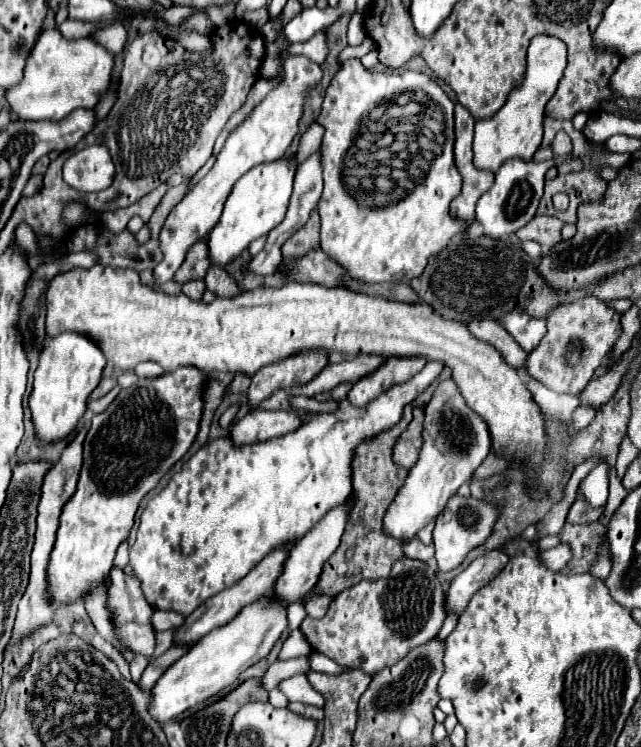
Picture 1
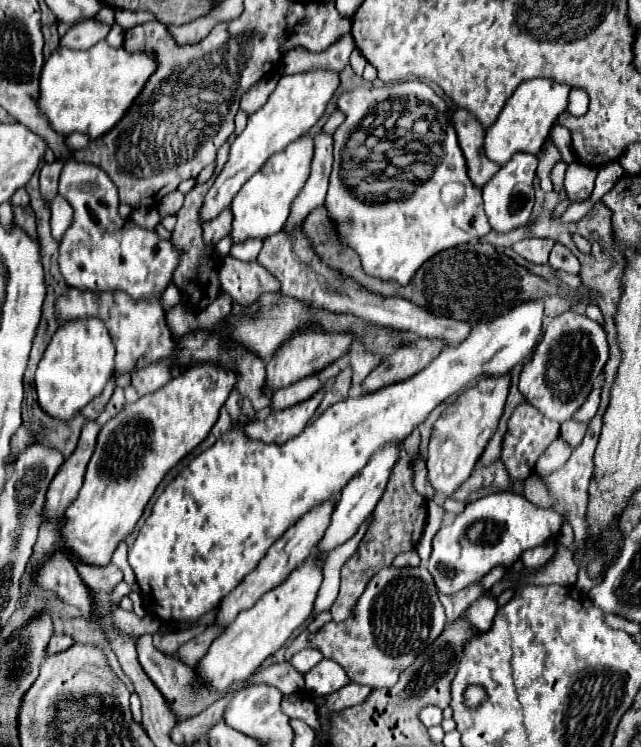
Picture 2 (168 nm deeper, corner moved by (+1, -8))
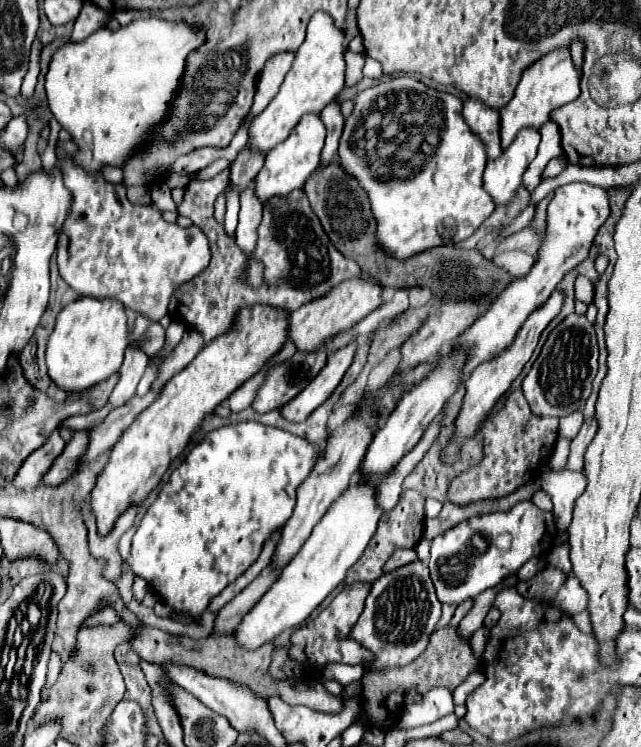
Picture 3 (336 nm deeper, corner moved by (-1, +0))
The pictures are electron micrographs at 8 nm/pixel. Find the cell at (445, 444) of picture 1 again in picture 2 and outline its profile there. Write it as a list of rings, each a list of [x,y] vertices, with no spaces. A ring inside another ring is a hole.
[[[509,374],[497,378],[485,378],[473,388],[461,392],[447,410],[433,424],[427,456],[427,480],[435,488],[437,496],[451,498],[455,490],[471,476],[477,460],[481,458],[489,438],[495,434],[501,418],[505,398],[509,392]]]

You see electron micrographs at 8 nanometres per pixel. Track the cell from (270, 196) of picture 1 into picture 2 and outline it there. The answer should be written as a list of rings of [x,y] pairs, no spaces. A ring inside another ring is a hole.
[[[301,136],[301,140],[289,144],[285,152],[271,156],[257,174],[253,174],[247,184],[237,192],[233,198],[231,210],[233,210],[233,224],[229,238],[233,244],[241,244],[251,238],[265,240],[277,232],[283,230],[283,224],[289,216],[289,206],[295,200],[295,196],[301,192],[307,176],[309,176],[309,164],[313,158],[313,140],[309,136]]]

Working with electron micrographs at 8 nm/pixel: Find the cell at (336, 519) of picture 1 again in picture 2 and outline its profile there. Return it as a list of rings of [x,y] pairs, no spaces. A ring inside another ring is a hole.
[[[389,444],[385,446],[381,452],[377,452],[369,464],[345,486],[339,502],[335,504],[335,510],[333,510],[333,516],[331,516],[331,524],[329,528],[325,530],[323,538],[319,540],[319,544],[315,546],[315,552],[319,558],[327,558],[337,546],[345,544],[349,538],[355,536],[355,532],[359,530],[359,526],[371,516],[375,504],[377,504],[377,498],[381,498],[383,490],[385,490],[385,484],[387,484],[387,478],[389,478],[389,472],[393,468],[393,464],[397,462],[397,444]]]

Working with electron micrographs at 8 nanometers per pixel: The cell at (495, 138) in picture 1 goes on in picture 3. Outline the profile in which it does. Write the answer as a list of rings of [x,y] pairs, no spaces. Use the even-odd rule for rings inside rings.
[[[563,46],[563,48],[555,48],[553,52],[547,52],[521,74],[521,80],[515,88],[515,96],[509,100],[507,106],[499,110],[501,112],[501,146],[507,148],[513,142],[519,128],[525,128],[525,126],[541,128],[549,120],[551,110],[573,102],[577,96],[579,96],[579,70],[575,70],[569,48]]]

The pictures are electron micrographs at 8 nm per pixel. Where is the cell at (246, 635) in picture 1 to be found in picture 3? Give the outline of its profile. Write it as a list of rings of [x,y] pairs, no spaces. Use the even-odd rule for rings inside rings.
[[[359,476],[329,506],[327,514],[313,528],[307,542],[283,568],[279,580],[265,592],[265,596],[255,604],[255,608],[243,616],[241,624],[235,630],[239,646],[255,650],[265,642],[273,642],[283,630],[301,626],[309,618],[309,614],[327,598],[327,594],[337,588],[337,584],[345,578],[347,570],[359,560],[365,546],[375,534],[377,522],[383,514],[377,504],[377,488],[381,478],[383,476]]]

